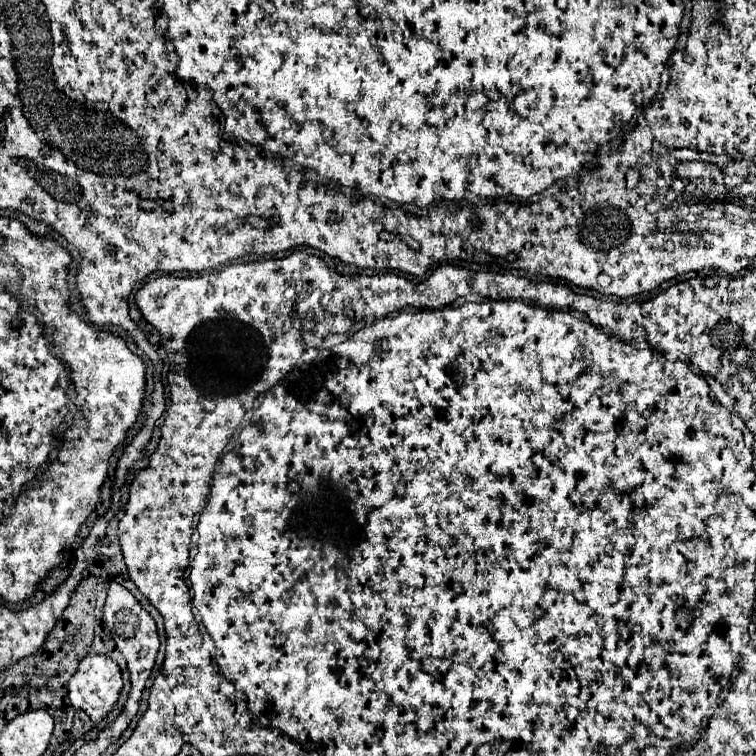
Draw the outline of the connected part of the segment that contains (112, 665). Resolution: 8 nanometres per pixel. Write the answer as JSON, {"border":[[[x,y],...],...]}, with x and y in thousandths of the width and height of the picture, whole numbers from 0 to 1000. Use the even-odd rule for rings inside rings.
{"border":[[[115,866],[107,877],[102,890],[91,898],[91,927],[99,938],[99,954],[97,954],[97,967],[94,972],[97,980],[104,978],[107,972],[112,972],[115,967],[120,967],[123,962],[128,962],[152,935],[152,930],[157,927],[157,917],[163,911],[163,898],[160,898],[160,885],[152,874],[147,874],[139,866]]]}

